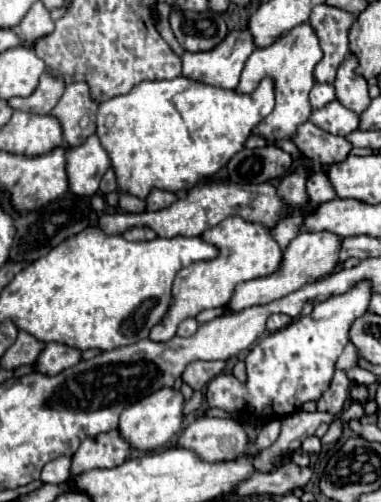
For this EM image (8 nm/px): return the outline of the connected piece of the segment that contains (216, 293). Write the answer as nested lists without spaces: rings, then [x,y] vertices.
[[[227,217],[219,225],[201,233],[201,237],[203,237],[203,241],[211,241],[211,245],[215,245],[219,249],[219,255],[211,261],[193,263],[177,273],[177,277],[173,281],[171,309],[167,311],[163,321],[159,321],[159,325],[155,325],[151,329],[151,335],[149,335],[151,341],[173,339],[175,331],[183,319],[195,317],[197,313],[201,313],[205,309],[215,309],[215,307],[227,305],[227,301],[231,299],[231,295],[239,283],[257,279],[257,277],[267,277],[267,275],[275,273],[281,265],[283,253],[281,253],[279,245],[271,239],[269,229],[259,223],[251,223],[241,217]]]

